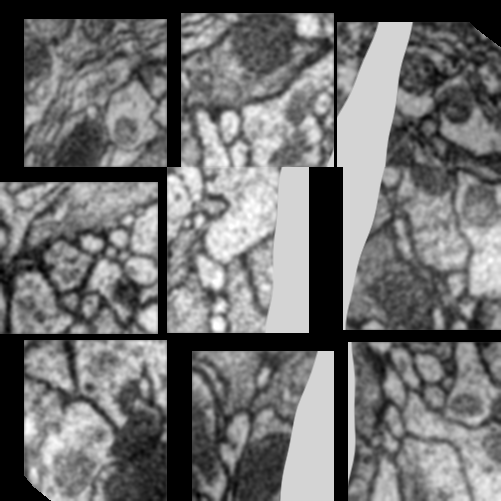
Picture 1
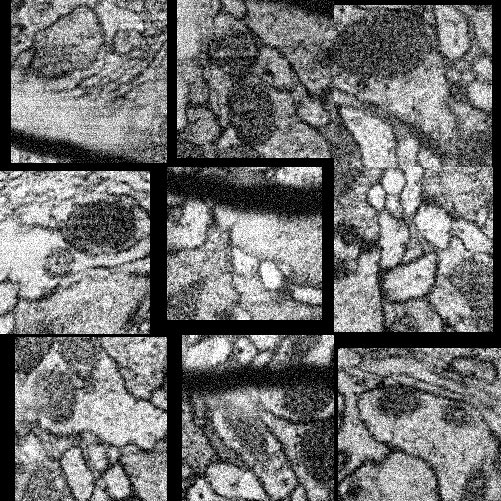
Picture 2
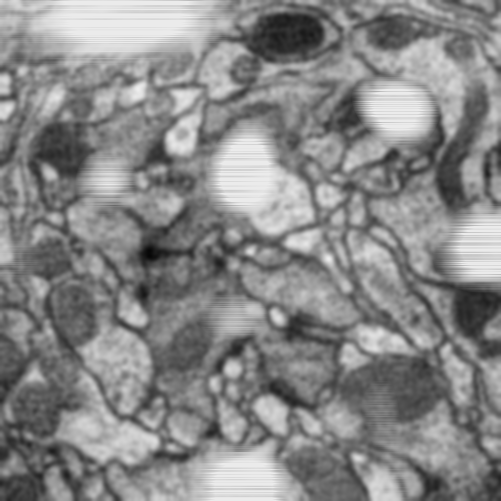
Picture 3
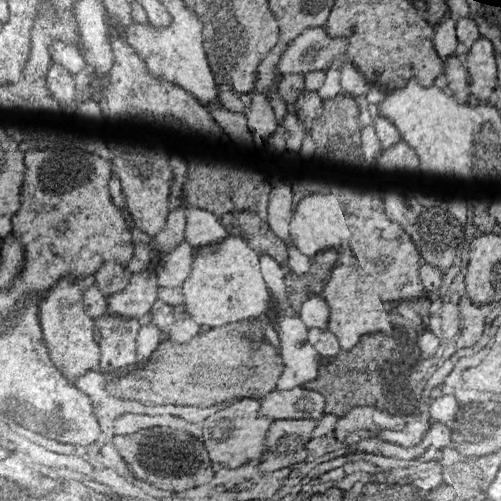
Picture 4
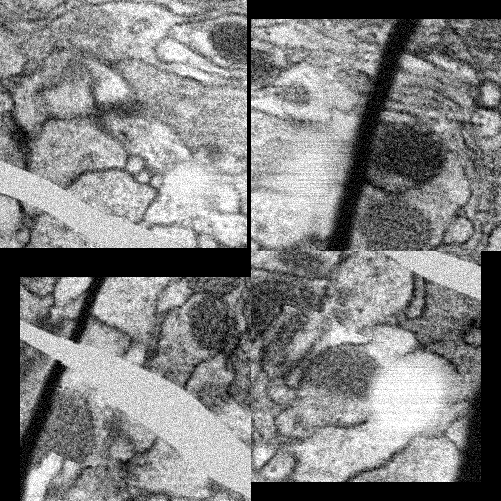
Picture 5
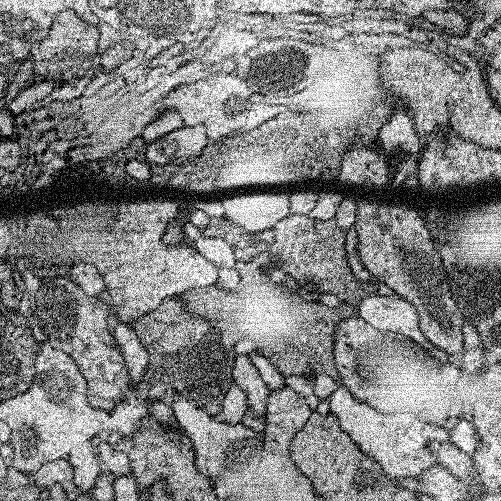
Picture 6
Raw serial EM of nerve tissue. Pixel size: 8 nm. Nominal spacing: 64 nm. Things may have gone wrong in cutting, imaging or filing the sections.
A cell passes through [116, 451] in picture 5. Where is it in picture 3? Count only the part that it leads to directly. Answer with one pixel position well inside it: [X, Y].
[153, 420]

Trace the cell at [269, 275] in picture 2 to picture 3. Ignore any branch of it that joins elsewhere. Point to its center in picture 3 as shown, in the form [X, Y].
[278, 318]

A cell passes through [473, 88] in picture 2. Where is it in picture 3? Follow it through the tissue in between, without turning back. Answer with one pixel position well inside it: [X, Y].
[498, 448]

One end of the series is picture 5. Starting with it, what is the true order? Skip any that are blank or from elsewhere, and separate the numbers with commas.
5, 6, 1, 4, 2, 3

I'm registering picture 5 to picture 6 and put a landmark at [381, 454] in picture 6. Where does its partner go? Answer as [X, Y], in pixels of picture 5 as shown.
[348, 468]

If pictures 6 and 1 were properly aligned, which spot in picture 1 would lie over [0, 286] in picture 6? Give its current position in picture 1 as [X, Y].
[438, 136]

